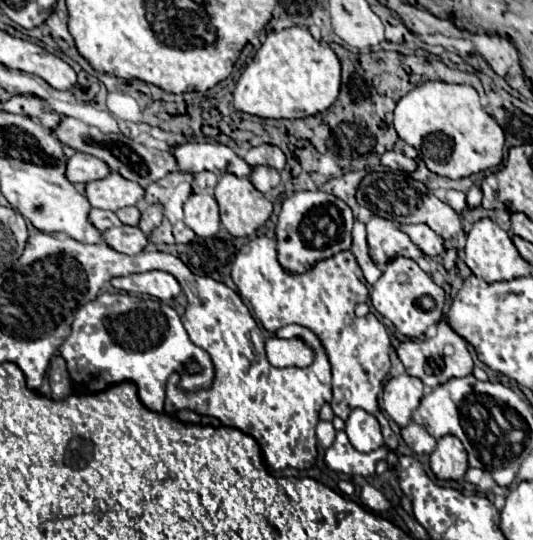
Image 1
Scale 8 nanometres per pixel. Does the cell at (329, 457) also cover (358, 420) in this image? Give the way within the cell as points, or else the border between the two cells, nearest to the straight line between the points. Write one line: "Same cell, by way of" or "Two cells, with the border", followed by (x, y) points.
Two cells, with the border (343, 431), (346, 432), (352, 446), (358, 452), (373, 452), (384, 445)

